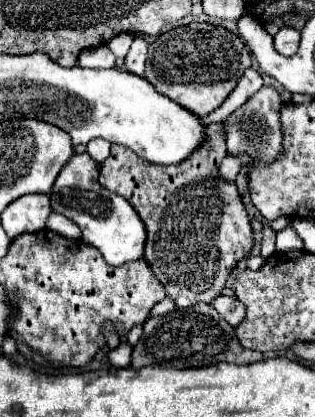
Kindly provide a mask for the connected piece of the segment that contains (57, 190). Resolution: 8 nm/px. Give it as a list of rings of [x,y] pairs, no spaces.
[[[87,152],[75,154],[63,166],[63,170],[59,172],[51,188],[51,194],[49,194],[51,210],[73,220],[83,232],[83,242],[97,248],[105,258],[105,262],[117,268],[129,260],[143,258],[145,228],[143,228],[143,222],[139,222],[139,216],[131,208],[131,204],[121,196],[101,188],[101,184],[97,182],[97,176],[99,176],[99,164],[89,154]]]

